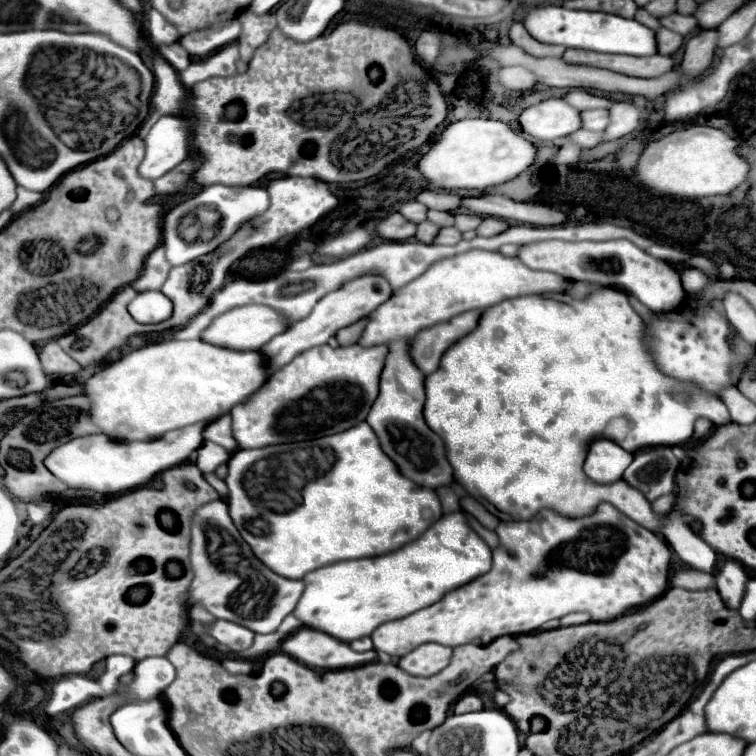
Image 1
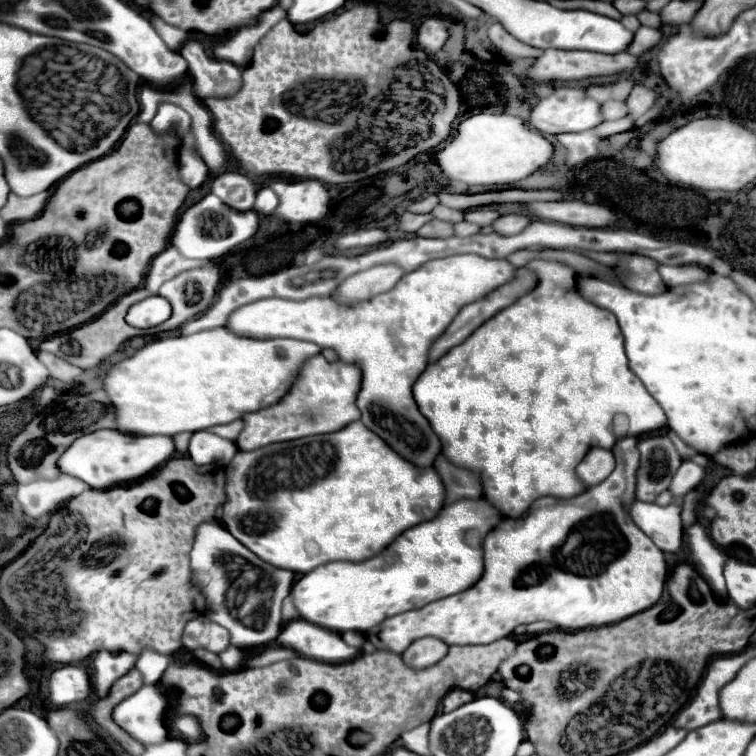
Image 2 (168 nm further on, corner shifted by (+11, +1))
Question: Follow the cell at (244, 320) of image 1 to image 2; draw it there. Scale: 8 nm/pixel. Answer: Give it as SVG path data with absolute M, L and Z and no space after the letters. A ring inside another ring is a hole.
M453 255L425 263L417 271L407 273L391 291L369 301L345 307L331 297L309 297L305 301L261 299L237 309L229 317L227 327L237 335L253 339L291 337L313 341L321 349L333 349L339 361L353 359L351 363L357 363L361 369L357 407L363 425L407 461L427 467L439 455L441 443L429 421L419 413L411 387L427 367L429 345L447 329L463 305L479 301L491 289L511 281L515 271L505 259Z

